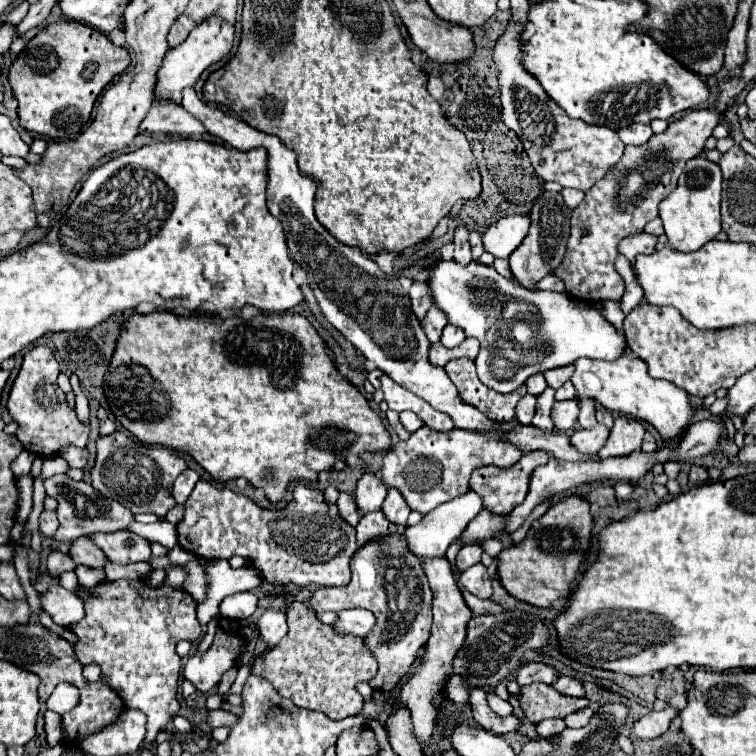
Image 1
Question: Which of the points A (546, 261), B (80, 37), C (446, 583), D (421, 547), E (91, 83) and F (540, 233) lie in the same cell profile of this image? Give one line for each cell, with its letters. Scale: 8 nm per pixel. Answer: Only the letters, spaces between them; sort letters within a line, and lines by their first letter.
A F
B E
C
D

